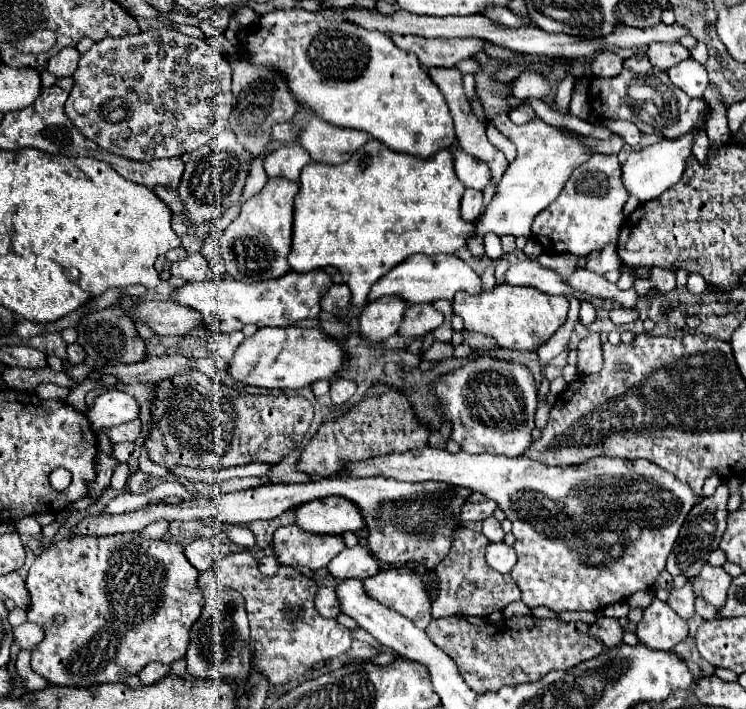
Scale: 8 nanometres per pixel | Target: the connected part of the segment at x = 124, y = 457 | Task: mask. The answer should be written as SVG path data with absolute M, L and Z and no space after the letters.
M131 442L113 444L111 450L113 450L113 458L117 458L119 462L127 462L131 458L131 454L133 454L133 444Z

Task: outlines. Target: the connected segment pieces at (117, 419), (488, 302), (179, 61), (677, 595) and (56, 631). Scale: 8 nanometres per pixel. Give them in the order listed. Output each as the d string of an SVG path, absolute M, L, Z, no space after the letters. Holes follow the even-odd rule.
M107 390L95 398L95 404L87 410L85 416L95 432L109 430L135 420L139 416L139 406L129 394L121 390Z
M501 284L491 292L481 292L477 296L457 294L453 310L463 318L465 330L493 336L501 348L535 352L557 332L559 326L563 326L567 320L569 302L565 296L549 296L529 286Z
M159 28L139 32L137 36L103 38L79 58L79 68L73 74L73 80L75 84L65 102L65 114L85 138L123 158L151 162L157 158L183 156L207 144L229 124L233 94L227 60L207 42L177 30Z
M691 580L681 588L681 590L673 590L667 604L683 618L683 620L691 620L695 616L695 596L691 592Z
M129 532L129 534L113 534L105 538L67 538L51 544L45 548L33 562L29 576L27 576L27 590L31 596L31 604L27 608L27 620L43 626L45 630L45 640L37 644L31 650L31 668L45 676L51 684L59 686L93 686L93 684L103 684L103 682L125 682L127 676L137 674L143 666L149 662L161 662L161 664L171 664L179 658L185 658L187 646L189 646L189 630L201 616L201 608L205 606L205 596L203 590L197 588L197 576L199 572L189 564L189 560L183 554L183 544L179 542L167 542L167 540L149 540L143 538L139 532ZM61 614L65 622L61 626L53 626L53 618Z

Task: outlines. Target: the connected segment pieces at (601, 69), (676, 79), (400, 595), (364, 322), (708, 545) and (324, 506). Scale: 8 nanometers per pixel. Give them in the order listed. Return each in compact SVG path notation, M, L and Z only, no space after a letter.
M601 52L593 58L593 74L603 78L613 78L621 72L623 60L615 52Z
M687 58L673 66L673 70L669 70L667 76L673 82L673 86L683 90L691 98L703 98L703 92L709 84L707 70L693 58Z
M409 566L383 568L373 578L363 580L365 590L383 606L409 618L417 628L427 628L431 622L431 598L419 572Z
M383 296L369 302L361 314L361 334L371 342L383 342L397 334L407 302L401 296Z
M721 480L719 488L717 488L717 492L713 496L701 498L697 502L697 506L691 508L691 512L685 518L685 524L681 526L677 544L675 544L673 552L667 558L667 572L671 576L679 576L679 574L683 574L687 578L697 576L701 566L705 566L709 554L719 548L719 540L721 540L721 536L725 532L725 520L727 520L727 514L729 514L727 498L729 498L729 490L727 490L725 480Z
M341 496L319 498L295 508L297 524L313 534L345 534L365 528L359 506Z

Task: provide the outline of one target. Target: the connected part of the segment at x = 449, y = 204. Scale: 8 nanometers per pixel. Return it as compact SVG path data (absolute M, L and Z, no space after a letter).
M369 140L363 148L353 152L353 156L339 164L317 164L311 162L301 172L299 194L295 196L295 214L293 214L293 242L288 255L291 270L307 274L323 266L339 268L343 282L351 288L353 310L345 316L349 322L353 314L367 304L367 296L373 284L393 270L399 262L414 254L455 254L461 248L461 238L473 234L473 226L465 222L459 214L459 202L465 192L455 170L453 154L455 146L437 152L429 160L405 156L401 152L389 150L379 140Z

